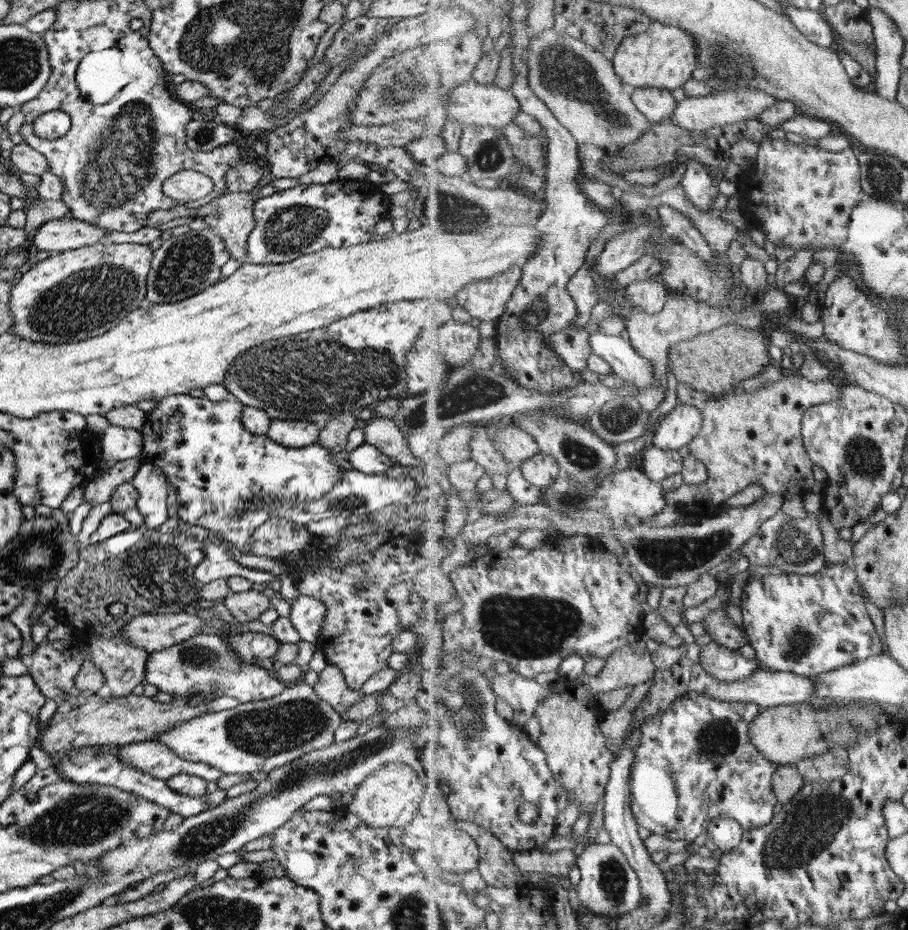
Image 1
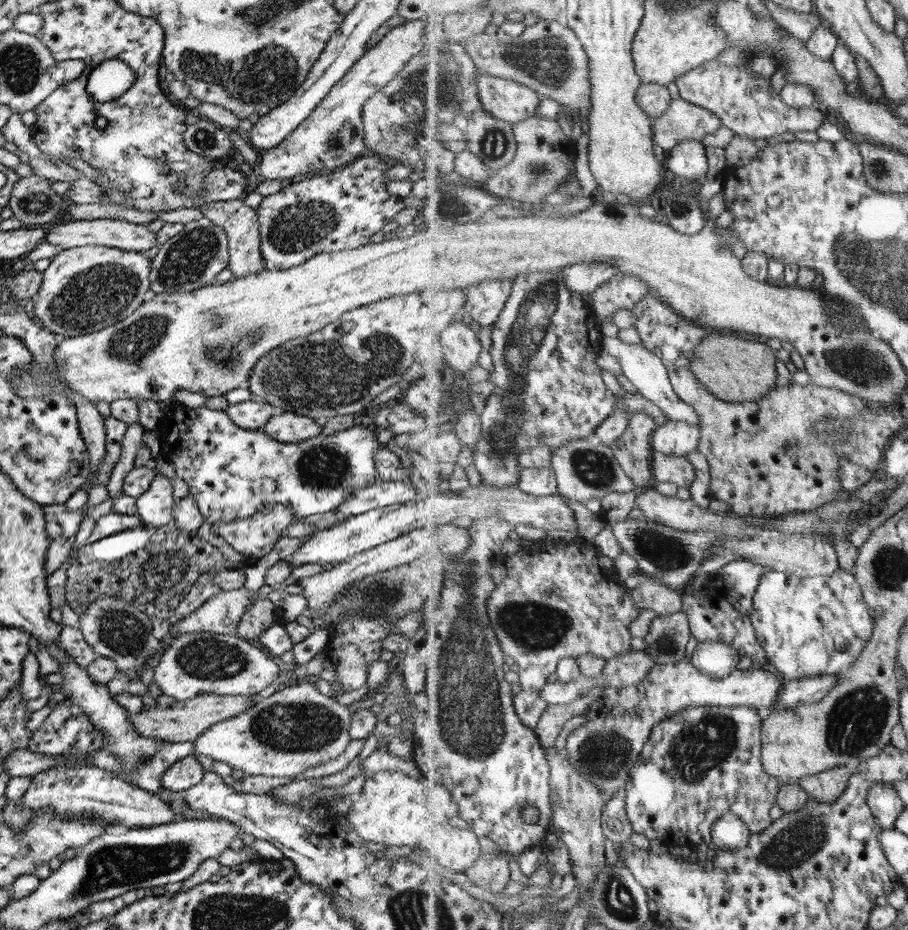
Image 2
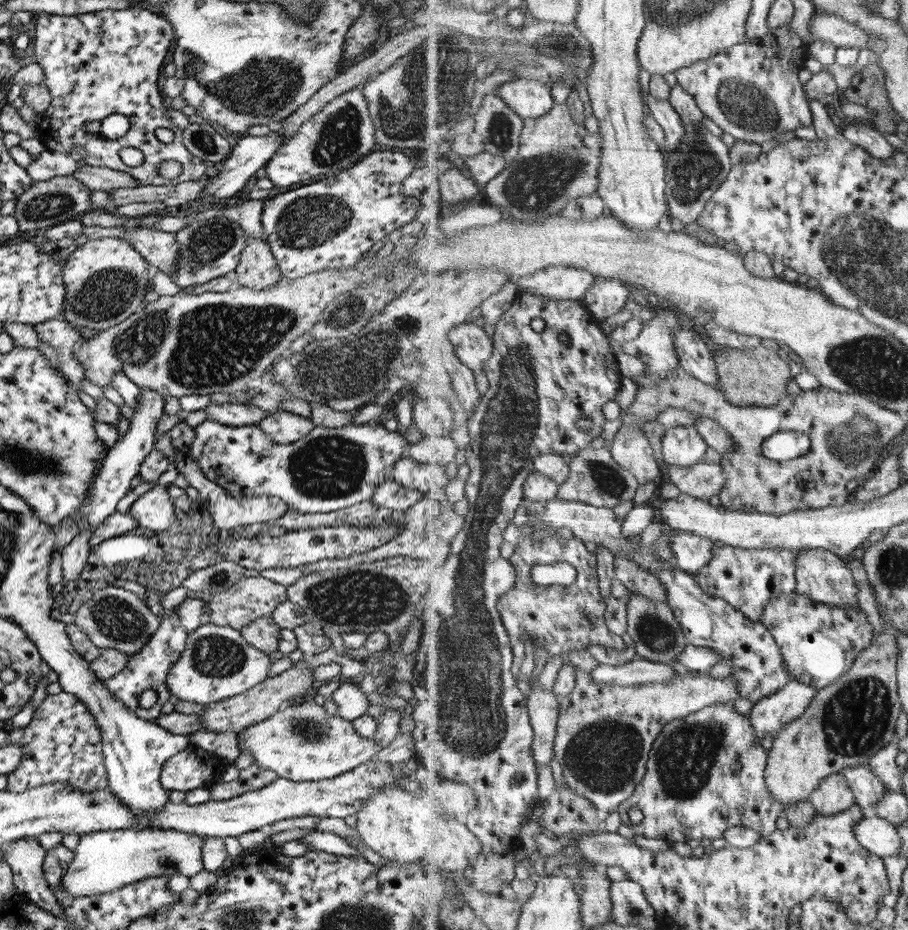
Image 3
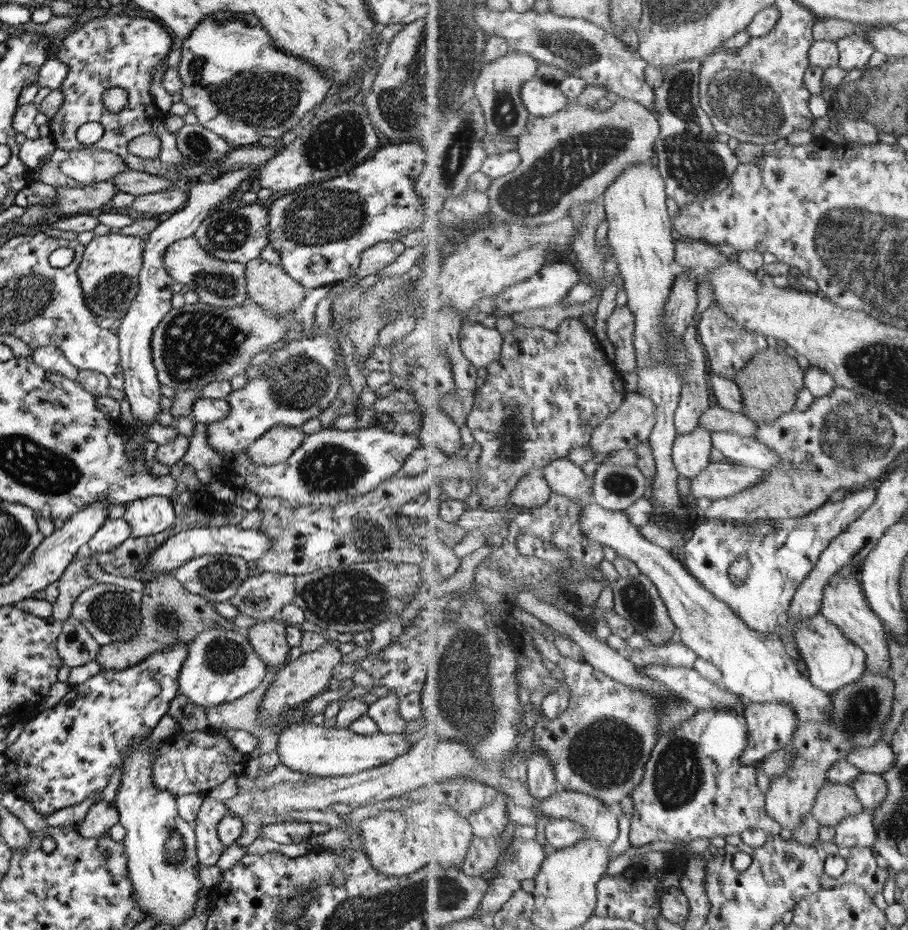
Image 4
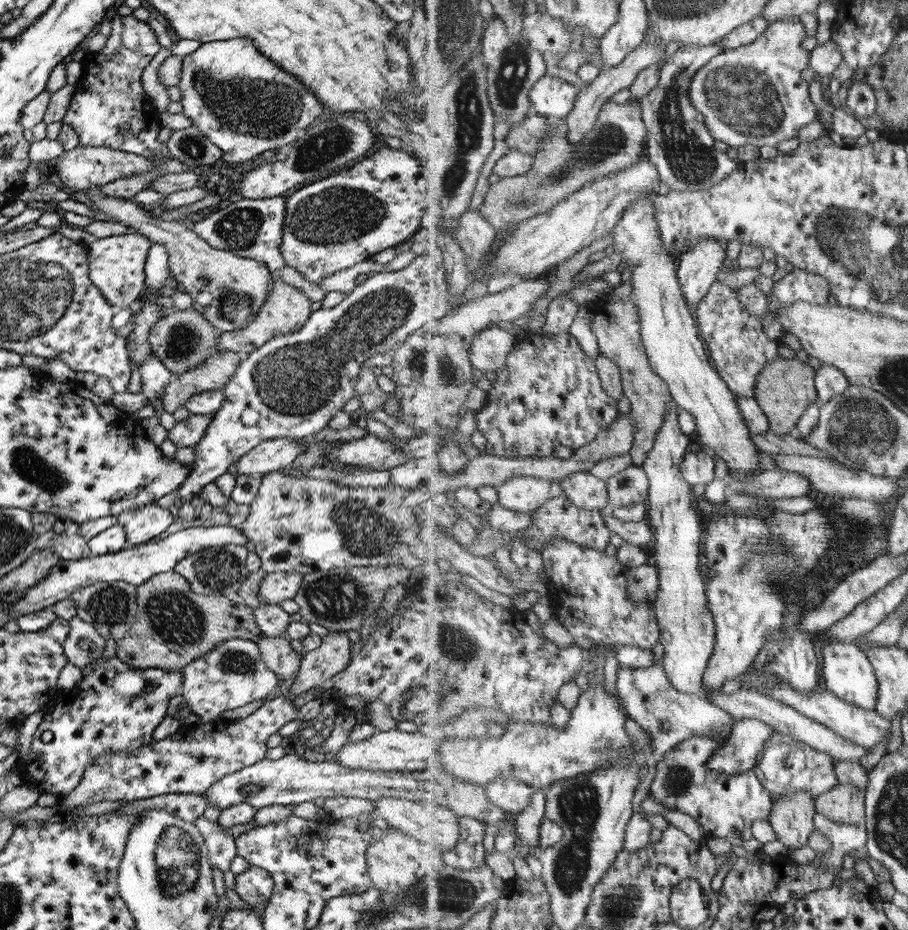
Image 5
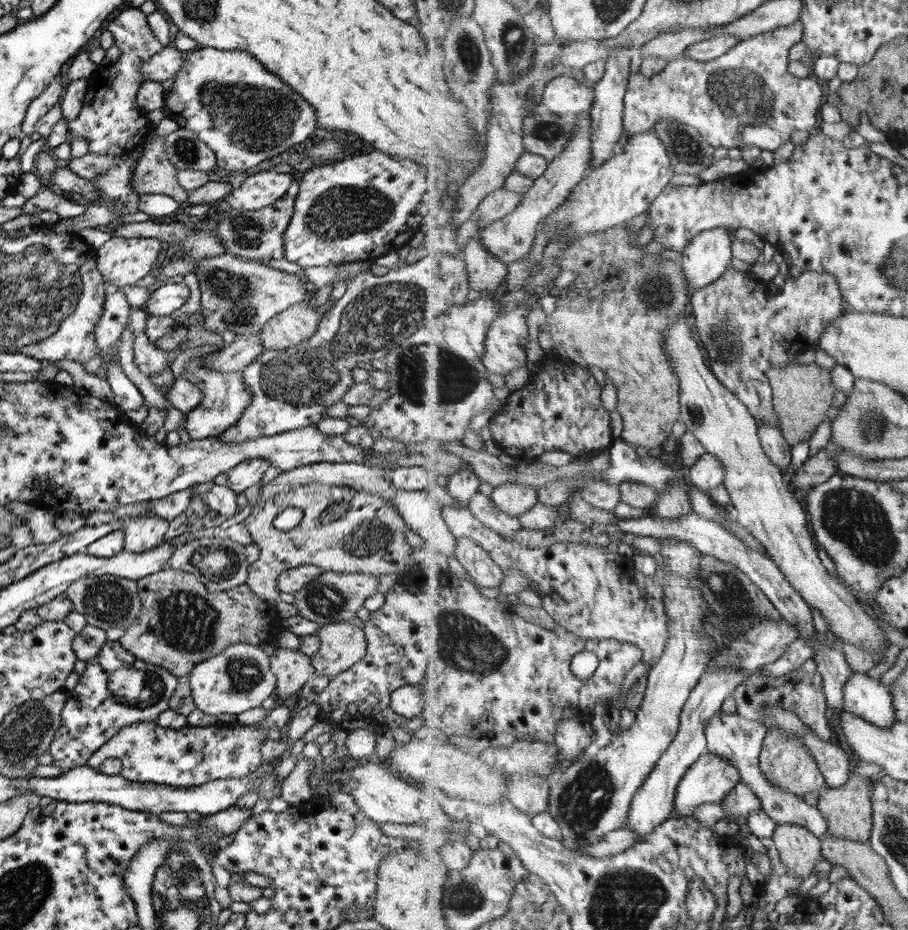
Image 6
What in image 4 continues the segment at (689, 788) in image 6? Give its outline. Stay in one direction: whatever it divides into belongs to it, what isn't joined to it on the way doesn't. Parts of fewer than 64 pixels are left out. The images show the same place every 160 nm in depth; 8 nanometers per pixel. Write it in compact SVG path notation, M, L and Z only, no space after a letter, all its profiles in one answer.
M747 702L743 714L749 728L749 742L740 761L747 766L787 746L799 724L795 710L787 704Z

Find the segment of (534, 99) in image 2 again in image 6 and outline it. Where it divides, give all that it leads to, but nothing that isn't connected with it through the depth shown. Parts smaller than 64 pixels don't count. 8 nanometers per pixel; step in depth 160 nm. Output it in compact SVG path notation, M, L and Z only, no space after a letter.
M567 74L552 78L542 94L542 104L557 114L577 116L589 112L594 104L595 89Z

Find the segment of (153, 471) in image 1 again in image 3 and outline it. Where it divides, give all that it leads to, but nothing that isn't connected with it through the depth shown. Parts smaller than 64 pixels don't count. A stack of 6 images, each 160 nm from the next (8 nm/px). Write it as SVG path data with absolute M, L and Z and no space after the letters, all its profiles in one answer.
M170 466L159 475L151 490L147 490L131 504L128 513L138 524L138 530L163 530L169 524L175 523L176 515L167 495L167 487L177 474L178 470Z

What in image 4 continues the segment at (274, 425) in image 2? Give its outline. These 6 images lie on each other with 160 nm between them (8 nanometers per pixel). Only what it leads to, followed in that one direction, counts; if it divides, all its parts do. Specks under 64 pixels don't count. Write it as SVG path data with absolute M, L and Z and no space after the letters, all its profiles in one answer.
M271 426L246 448L246 453L253 464L282 463L305 437L300 427Z

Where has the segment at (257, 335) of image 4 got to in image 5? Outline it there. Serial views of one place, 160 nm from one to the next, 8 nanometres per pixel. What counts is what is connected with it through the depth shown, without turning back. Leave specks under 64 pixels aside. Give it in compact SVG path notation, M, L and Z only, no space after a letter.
M188 308L176 309L157 319L148 332L147 342L153 355L157 355L159 362L175 376L205 363L209 357L222 352L217 344L218 337L219 332L200 312Z

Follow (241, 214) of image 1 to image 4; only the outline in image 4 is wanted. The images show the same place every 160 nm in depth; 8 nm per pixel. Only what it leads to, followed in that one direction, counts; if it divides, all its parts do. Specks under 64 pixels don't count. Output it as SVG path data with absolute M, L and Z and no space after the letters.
M261 259L245 263L245 291L251 302L276 317L289 316L305 296L305 289L280 266Z

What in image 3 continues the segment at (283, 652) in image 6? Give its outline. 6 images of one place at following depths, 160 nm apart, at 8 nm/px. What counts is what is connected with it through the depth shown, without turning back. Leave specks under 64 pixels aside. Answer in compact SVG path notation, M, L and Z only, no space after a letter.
M263 615L253 619L249 624L242 626L239 631L247 644L253 648L264 653L277 651L279 628L273 622L271 615Z

